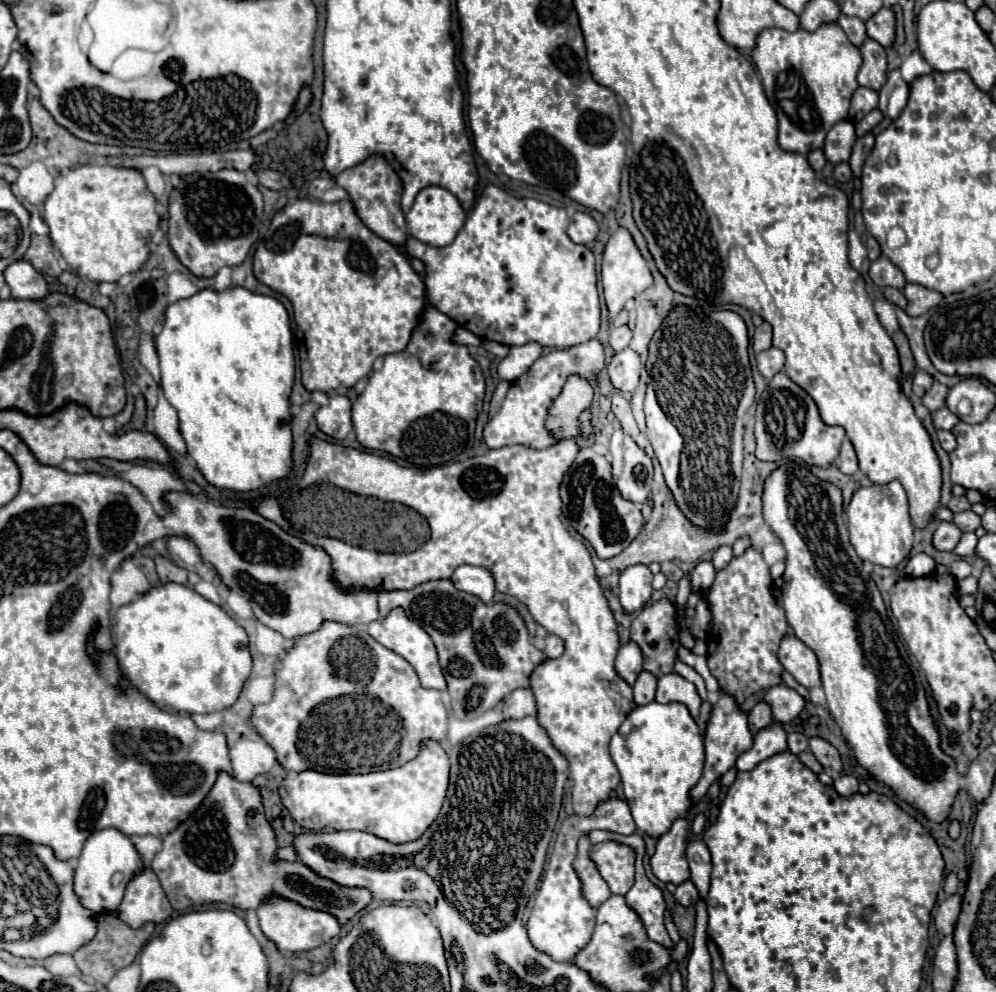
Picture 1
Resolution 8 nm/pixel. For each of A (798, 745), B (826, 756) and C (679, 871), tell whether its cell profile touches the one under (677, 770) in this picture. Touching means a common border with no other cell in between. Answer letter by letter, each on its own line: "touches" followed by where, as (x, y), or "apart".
A: apart
B: apart
C: touches (671, 824)

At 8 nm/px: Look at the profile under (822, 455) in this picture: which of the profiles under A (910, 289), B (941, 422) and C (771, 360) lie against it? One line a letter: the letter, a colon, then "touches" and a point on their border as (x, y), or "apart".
A: apart
B: apart
C: touches (775, 374)

